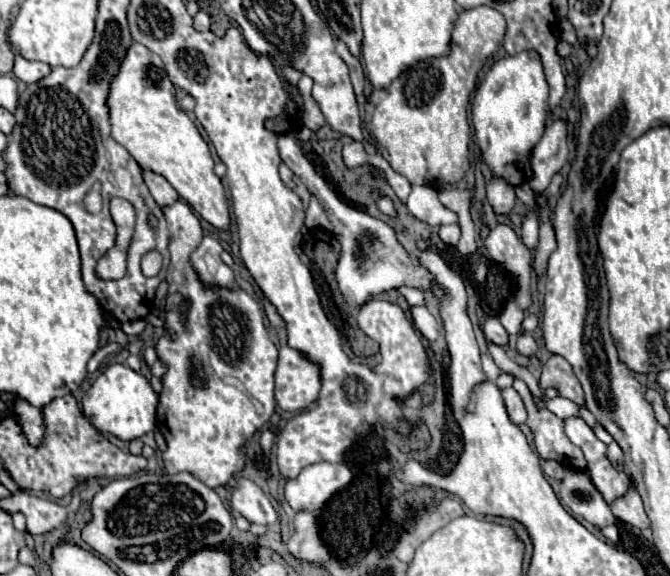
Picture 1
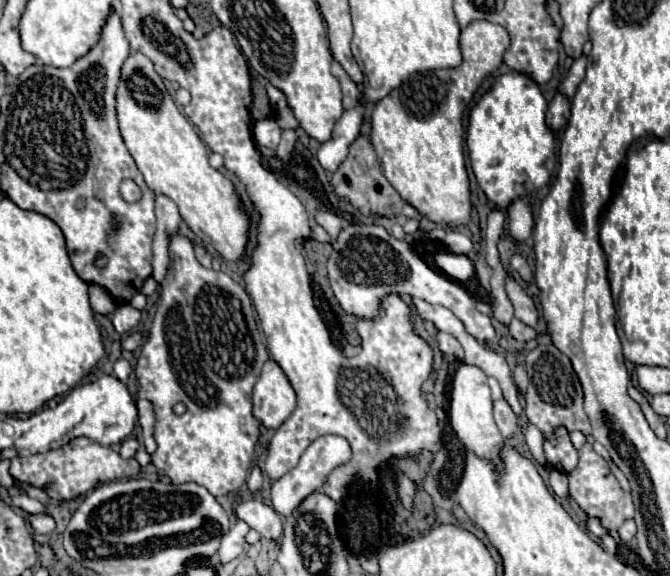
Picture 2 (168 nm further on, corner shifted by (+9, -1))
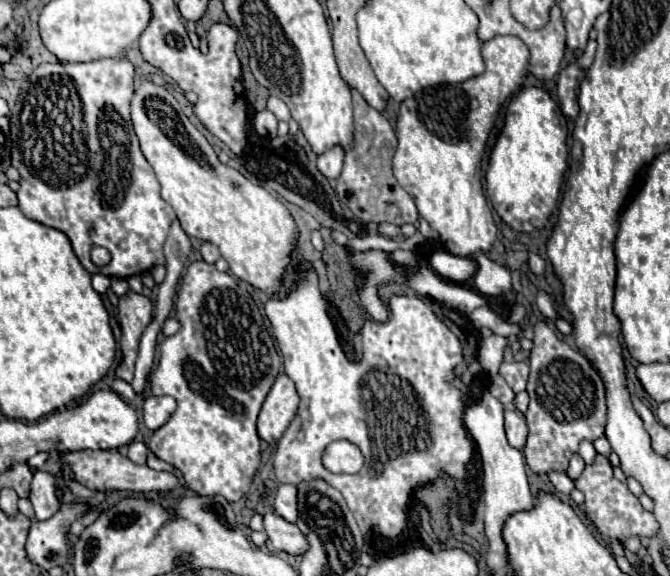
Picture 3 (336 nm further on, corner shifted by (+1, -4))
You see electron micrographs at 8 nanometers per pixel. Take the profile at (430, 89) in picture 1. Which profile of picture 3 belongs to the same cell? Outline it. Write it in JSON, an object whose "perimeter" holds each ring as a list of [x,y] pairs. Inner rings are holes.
{"perimeter":[[[494,37],[482,43],[482,57],[486,63],[484,75],[458,85],[436,85],[432,93],[422,91],[418,93],[420,99],[418,97],[406,99],[400,105],[398,127],[396,127],[398,149],[394,153],[394,175],[398,183],[414,199],[420,217],[426,219],[434,231],[438,231],[440,239],[444,241],[446,249],[452,255],[472,257],[472,259],[476,259],[480,253],[490,251],[496,241],[497,228],[492,211],[488,209],[482,193],[480,167],[486,151],[486,141],[490,131],[494,129],[500,107],[512,93],[516,93],[524,85],[524,79],[528,75],[530,51],[518,37]]]}

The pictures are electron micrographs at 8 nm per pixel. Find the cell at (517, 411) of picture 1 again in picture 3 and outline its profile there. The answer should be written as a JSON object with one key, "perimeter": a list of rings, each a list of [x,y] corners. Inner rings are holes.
{"perimeter":[[[506,409],[504,411],[504,427],[506,427],[506,437],[508,437],[508,443],[514,447],[514,449],[524,449],[526,445],[526,437],[528,437],[528,427],[526,427],[526,419],[520,411],[516,409]]]}

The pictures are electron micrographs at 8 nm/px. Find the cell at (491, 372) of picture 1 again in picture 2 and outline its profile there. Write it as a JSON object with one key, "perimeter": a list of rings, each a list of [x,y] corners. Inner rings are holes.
{"perimeter":[[[528,423],[526,432],[524,432],[524,434],[526,434],[526,443],[529,446],[532,456],[534,456],[534,460],[536,460],[538,464],[546,466],[546,460],[544,460],[543,451],[543,436],[539,429]]]}

